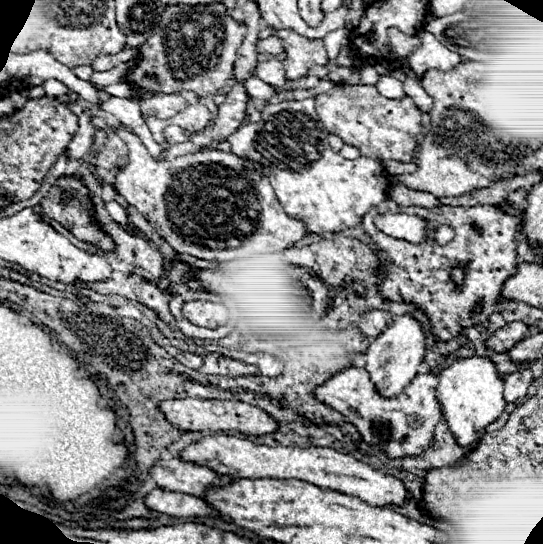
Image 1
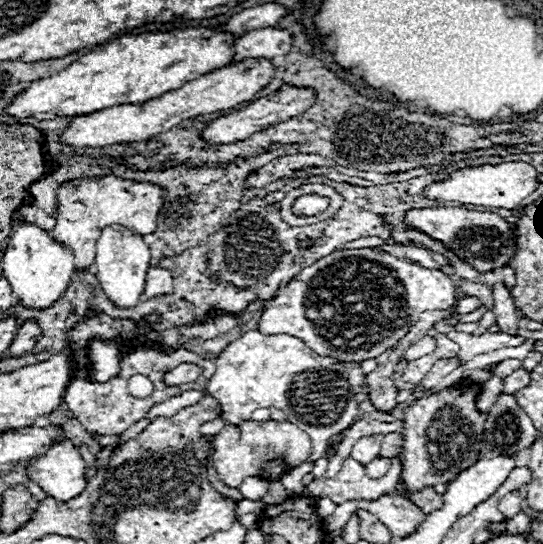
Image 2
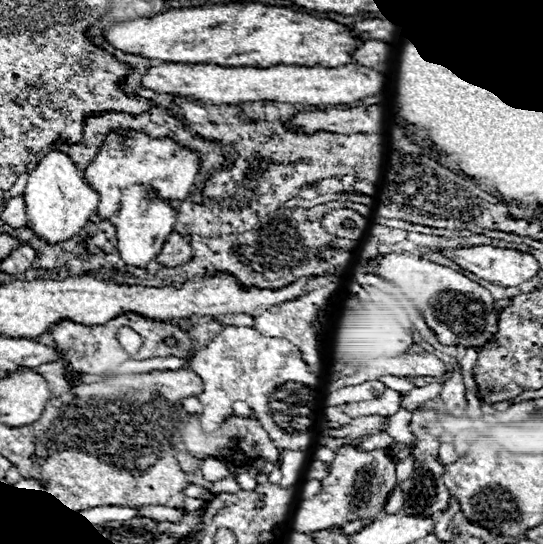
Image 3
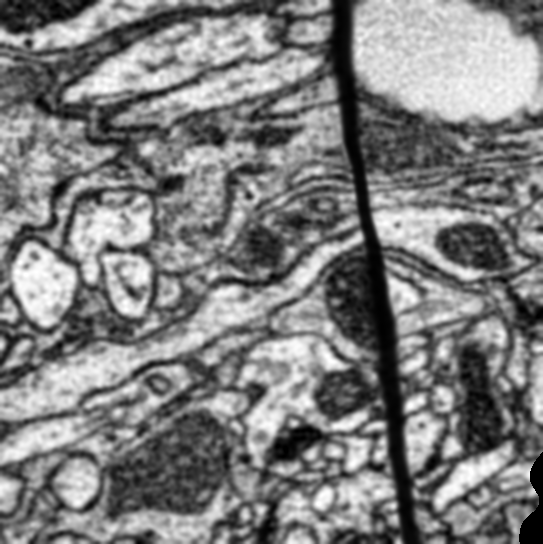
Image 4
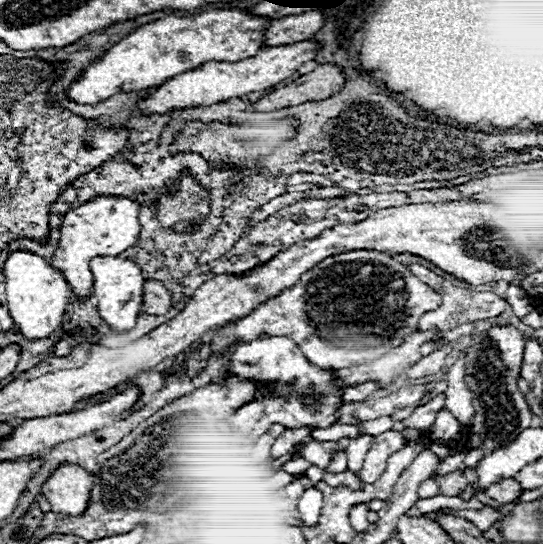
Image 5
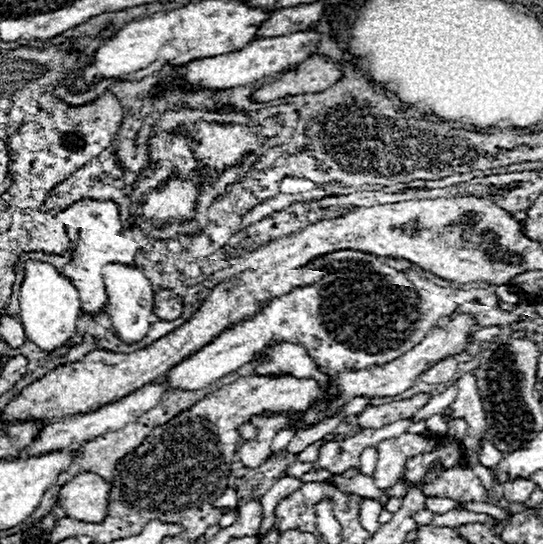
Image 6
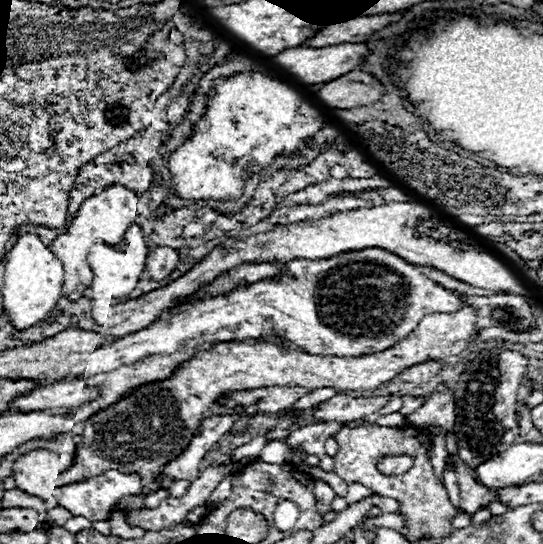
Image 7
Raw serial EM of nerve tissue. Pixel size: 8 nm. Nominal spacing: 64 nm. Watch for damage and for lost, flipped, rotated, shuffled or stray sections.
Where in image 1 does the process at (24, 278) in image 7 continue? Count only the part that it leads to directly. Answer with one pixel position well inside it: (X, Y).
(470, 391)

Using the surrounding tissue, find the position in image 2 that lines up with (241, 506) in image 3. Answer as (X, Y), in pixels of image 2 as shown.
(289, 509)

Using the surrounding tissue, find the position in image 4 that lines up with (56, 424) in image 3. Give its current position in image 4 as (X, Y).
(117, 489)

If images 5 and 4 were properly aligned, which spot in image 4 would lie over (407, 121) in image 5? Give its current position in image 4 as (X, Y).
(387, 123)

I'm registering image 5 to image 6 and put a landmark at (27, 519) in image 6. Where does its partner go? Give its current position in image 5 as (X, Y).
(13, 515)

